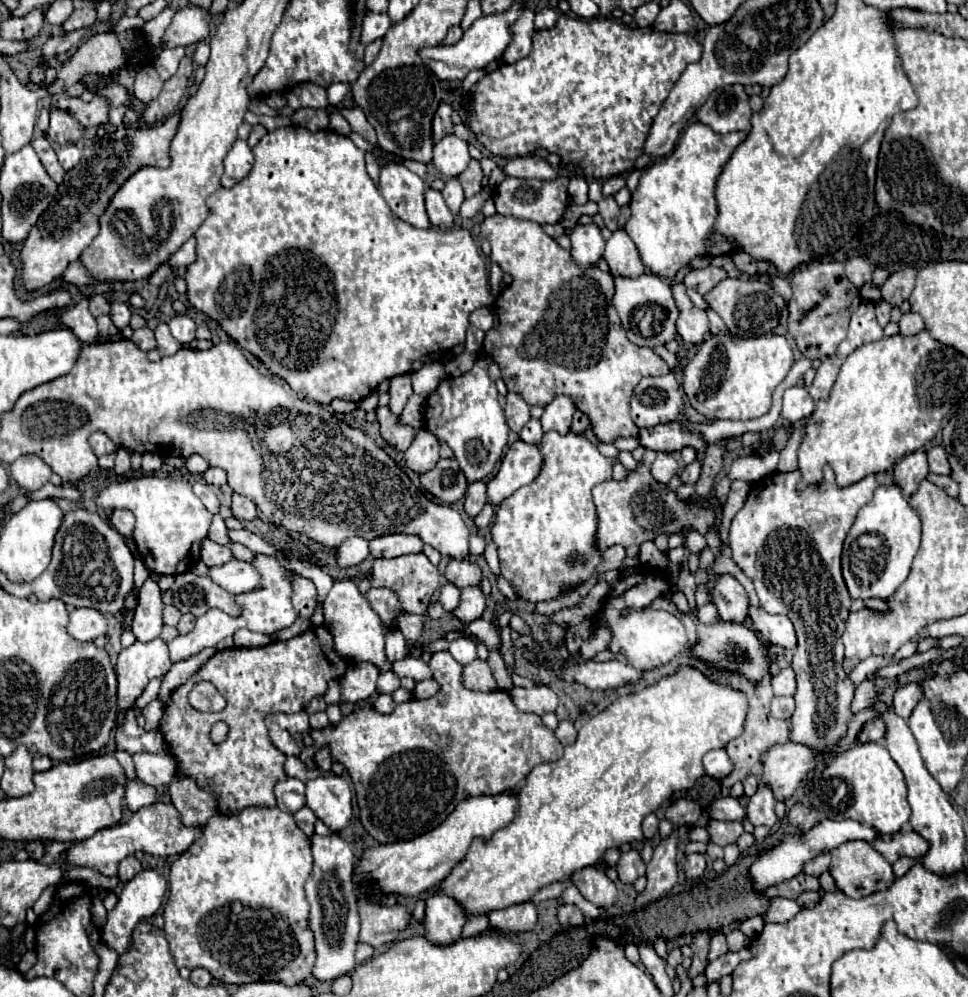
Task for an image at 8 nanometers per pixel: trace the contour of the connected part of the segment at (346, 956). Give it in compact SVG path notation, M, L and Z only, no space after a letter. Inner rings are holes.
M334 832L330 836L312 836L314 870L306 882L306 900L310 904L310 928L316 938L316 964L314 978L334 980L354 970L354 952L360 932L360 916L356 906L356 894L352 884L352 870L356 858L350 846Z

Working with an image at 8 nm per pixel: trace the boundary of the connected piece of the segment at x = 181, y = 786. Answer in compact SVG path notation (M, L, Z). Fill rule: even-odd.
M174 776L170 784L170 796L176 810L180 810L184 826L188 828L202 826L212 814L218 812L218 802L192 778Z

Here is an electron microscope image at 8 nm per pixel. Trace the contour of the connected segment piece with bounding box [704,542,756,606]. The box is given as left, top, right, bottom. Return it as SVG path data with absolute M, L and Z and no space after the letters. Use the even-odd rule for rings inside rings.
M720 542L720 556L716 556L716 558L714 558L714 562L710 564L710 568L708 568L708 580L706 580L704 588L706 588L706 590L710 590L710 588L718 582L718 578L720 578L720 576L724 576L724 574L734 576L734 578L736 578L736 580L738 580L738 582L746 588L746 592L750 594L750 598L752 598L752 602L754 602L754 606L756 606L756 596L754 596L752 580L750 580L748 576L744 576L744 574L742 574L742 570L740 570L740 566L736 566L736 562L732 560L730 546L728 546L728 544L724 544L724 542Z

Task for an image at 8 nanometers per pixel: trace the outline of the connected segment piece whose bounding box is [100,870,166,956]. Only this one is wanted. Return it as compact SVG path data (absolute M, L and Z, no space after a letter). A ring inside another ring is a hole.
M142 870L130 882L126 882L126 886L122 888L122 894L118 898L118 904L108 912L106 922L102 926L102 932L100 932L102 944L116 950L122 956L132 946L134 926L138 924L138 920L150 918L158 912L158 908L162 906L164 892L166 892L166 880L156 870Z

